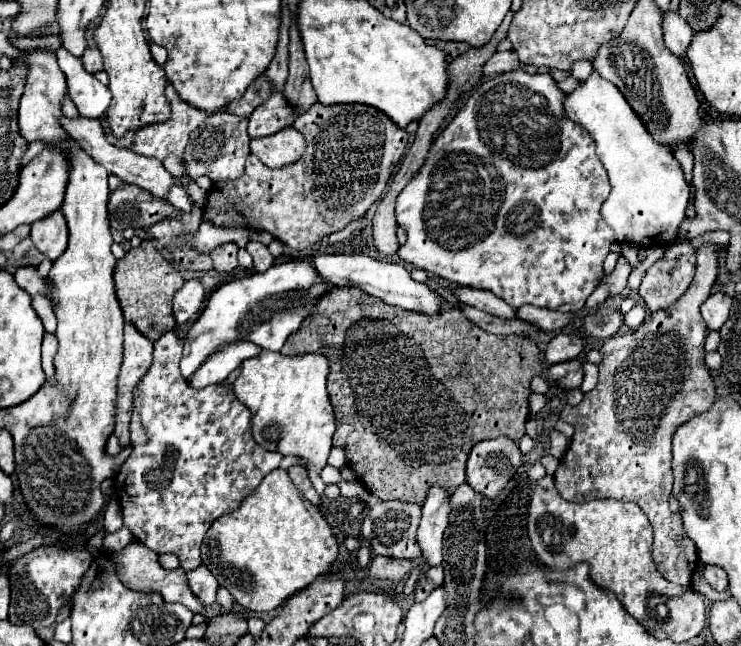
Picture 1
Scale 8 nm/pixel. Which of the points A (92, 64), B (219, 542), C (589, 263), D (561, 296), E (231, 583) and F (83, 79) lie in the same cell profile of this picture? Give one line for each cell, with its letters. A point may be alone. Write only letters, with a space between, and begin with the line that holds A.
A
B E
C D
F

